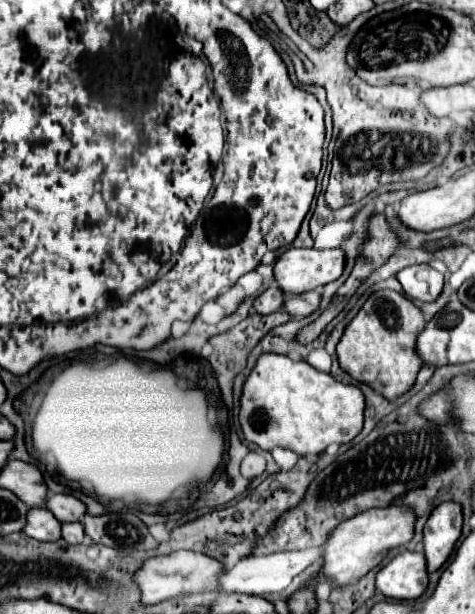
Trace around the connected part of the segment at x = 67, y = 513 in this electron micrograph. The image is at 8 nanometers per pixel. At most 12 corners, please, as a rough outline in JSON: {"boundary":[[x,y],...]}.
{"boundary":[[66,493],[48,495],[46,509],[60,523],[80,521],[86,507]]}

